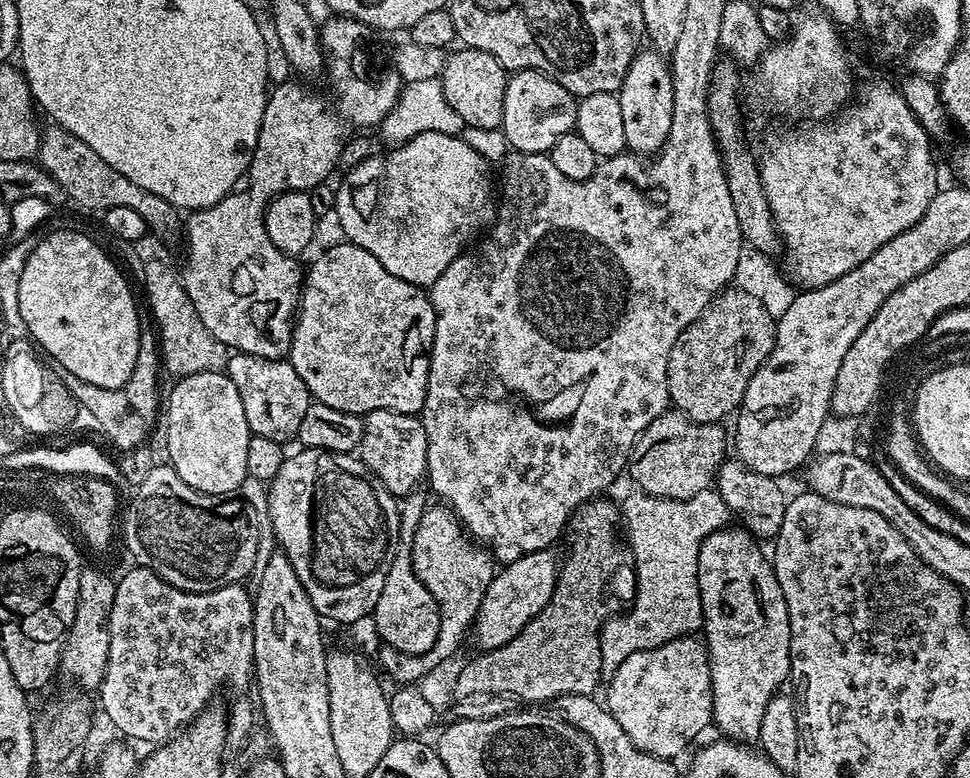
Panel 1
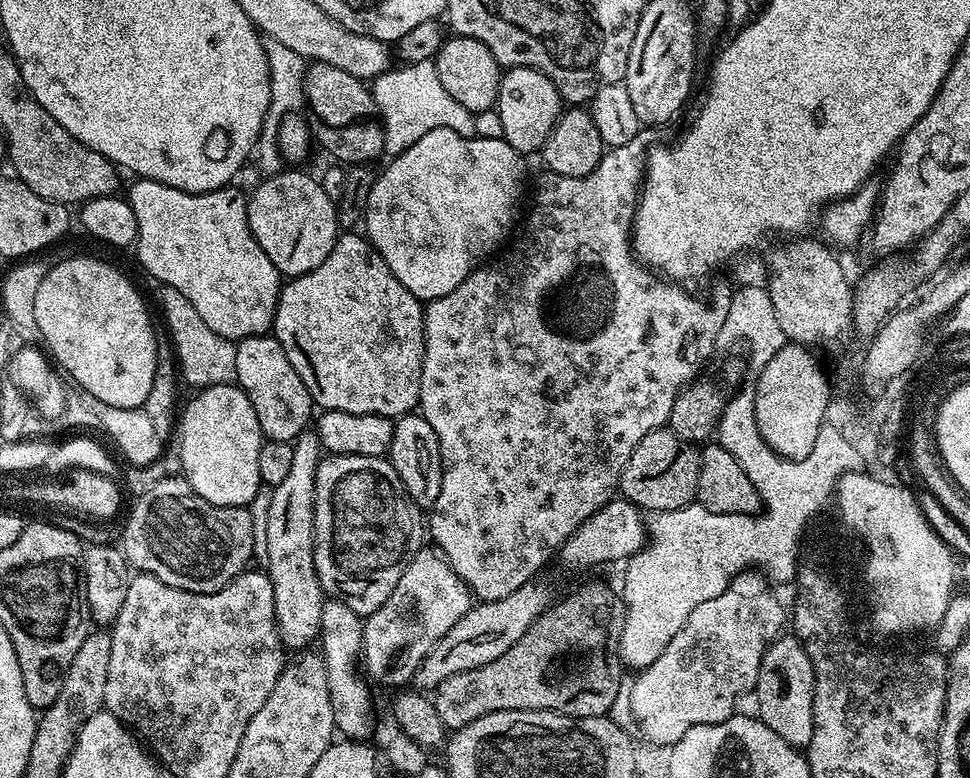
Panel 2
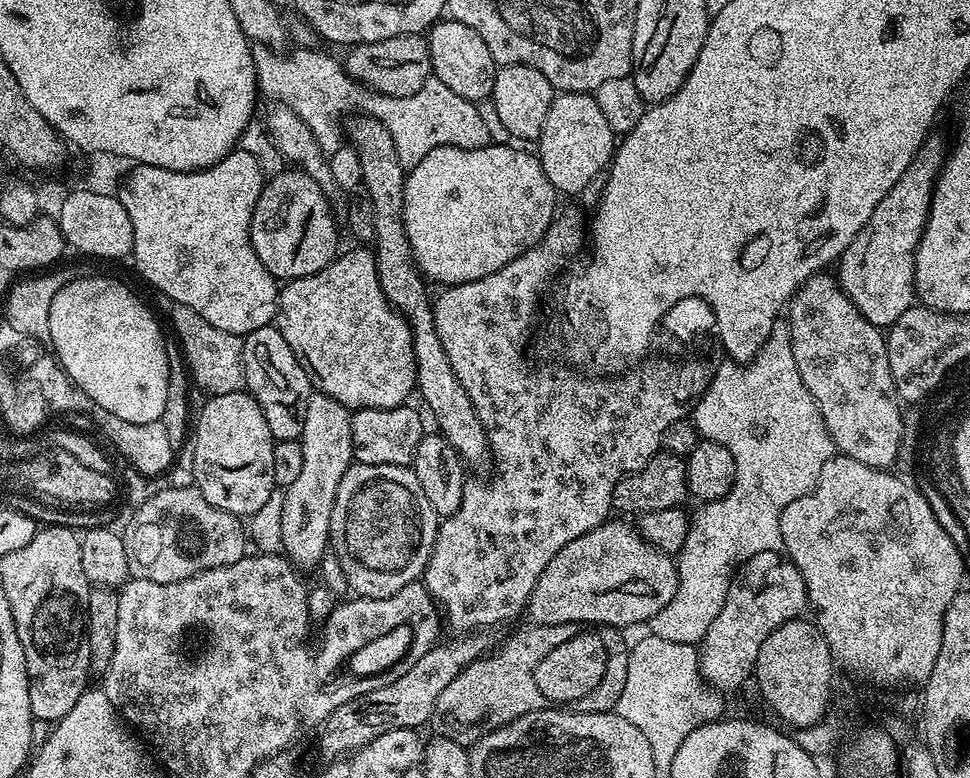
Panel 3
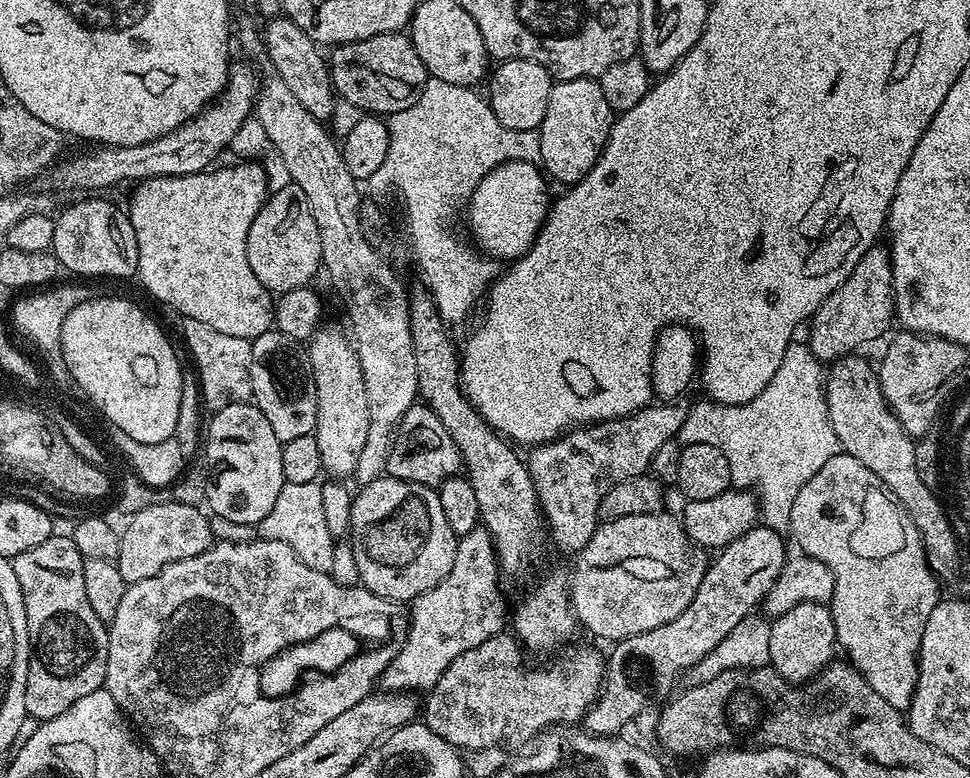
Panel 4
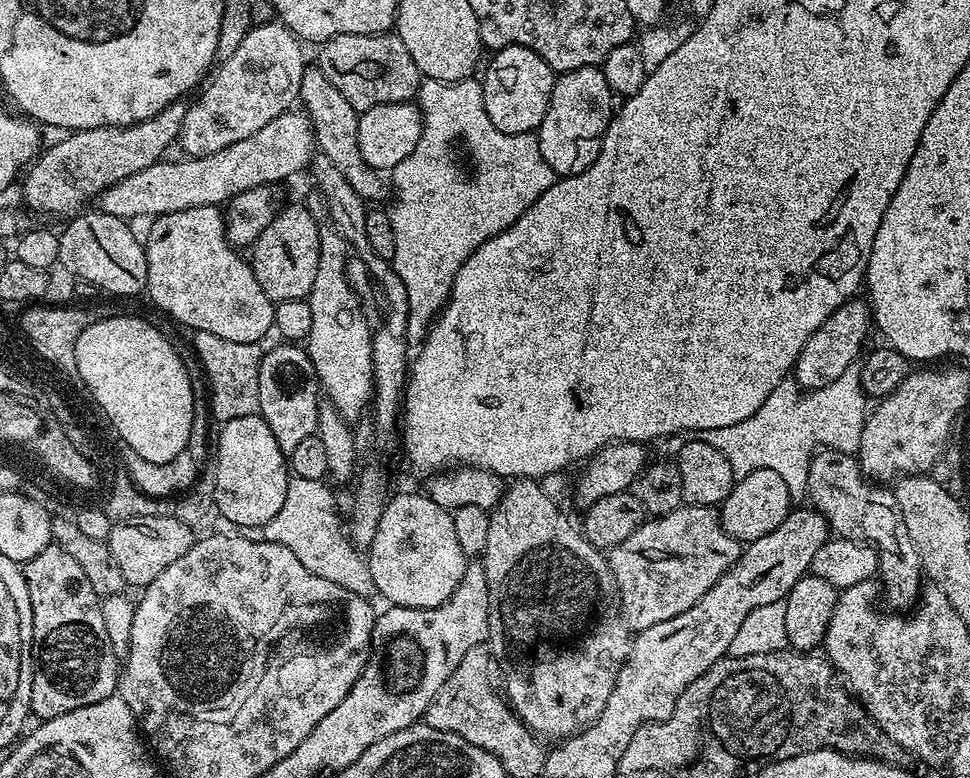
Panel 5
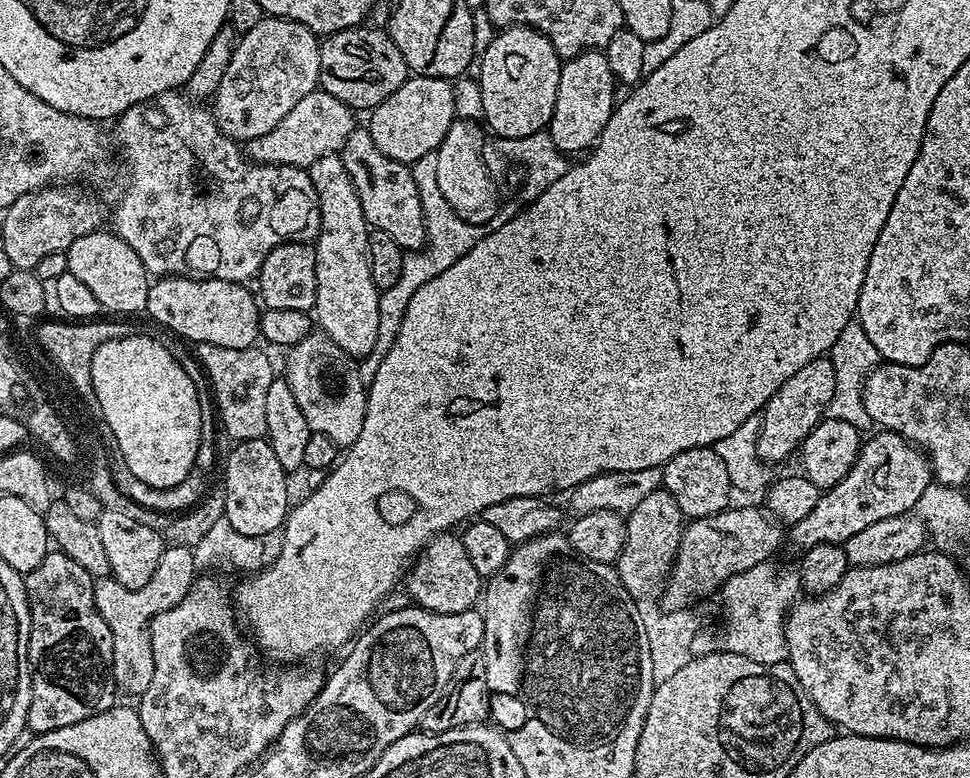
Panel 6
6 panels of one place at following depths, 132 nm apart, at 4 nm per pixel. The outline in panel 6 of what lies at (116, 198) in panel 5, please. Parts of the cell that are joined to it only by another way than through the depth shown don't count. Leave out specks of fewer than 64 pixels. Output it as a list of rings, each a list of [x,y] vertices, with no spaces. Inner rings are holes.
[[[317,90],[306,94],[302,102],[297,102],[294,110],[270,130],[270,134],[262,134],[258,138],[247,141],[246,152],[257,164],[281,164],[295,168],[308,168],[318,158],[339,153],[346,138],[358,127],[353,109],[347,108],[334,94],[326,94]]]

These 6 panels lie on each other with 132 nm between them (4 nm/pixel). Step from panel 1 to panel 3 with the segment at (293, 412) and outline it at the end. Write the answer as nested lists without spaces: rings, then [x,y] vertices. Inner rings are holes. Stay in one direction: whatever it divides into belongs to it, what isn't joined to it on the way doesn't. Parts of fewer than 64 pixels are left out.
[[[275,326],[254,330],[243,337],[243,342],[244,388],[258,402],[273,440],[299,440],[306,406],[314,391],[308,371],[298,362],[294,350],[286,346],[286,338],[282,338]]]

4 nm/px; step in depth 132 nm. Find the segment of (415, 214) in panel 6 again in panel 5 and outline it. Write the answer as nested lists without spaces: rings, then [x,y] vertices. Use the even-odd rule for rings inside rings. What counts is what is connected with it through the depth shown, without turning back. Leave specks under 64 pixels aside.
[[[318,66],[305,67],[302,74],[302,86],[298,97],[303,111],[308,113],[312,120],[312,128],[316,131],[316,148],[324,155],[327,163],[333,164],[342,174],[342,177],[353,187],[365,202],[376,200],[384,192],[385,177],[370,165],[364,163],[362,154],[358,150],[358,122],[360,117],[354,106],[338,94],[338,89]]]

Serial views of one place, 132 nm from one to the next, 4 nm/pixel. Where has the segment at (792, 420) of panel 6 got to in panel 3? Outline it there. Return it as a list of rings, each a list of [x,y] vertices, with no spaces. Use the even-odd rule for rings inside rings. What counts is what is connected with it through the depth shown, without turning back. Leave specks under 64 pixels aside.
[[[936,134],[929,135],[898,182],[890,186],[890,194],[886,194],[886,198],[874,206],[874,214],[870,214],[866,226],[858,230],[854,242],[846,246],[839,258],[838,281],[841,290],[857,310],[881,330],[891,328],[908,308],[913,307],[916,300],[916,247],[926,224],[932,192],[936,189],[936,177],[945,159],[946,144],[944,148]]]

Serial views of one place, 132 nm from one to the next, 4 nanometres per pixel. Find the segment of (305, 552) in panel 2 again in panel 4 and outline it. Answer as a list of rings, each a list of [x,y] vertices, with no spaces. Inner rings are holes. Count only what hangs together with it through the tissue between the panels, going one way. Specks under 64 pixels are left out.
[[[324,328],[312,333],[306,344],[306,359],[316,387],[316,431],[322,466],[332,478],[348,478],[355,473],[366,434],[370,434],[370,410],[366,406],[366,382],[349,333],[340,328]]]

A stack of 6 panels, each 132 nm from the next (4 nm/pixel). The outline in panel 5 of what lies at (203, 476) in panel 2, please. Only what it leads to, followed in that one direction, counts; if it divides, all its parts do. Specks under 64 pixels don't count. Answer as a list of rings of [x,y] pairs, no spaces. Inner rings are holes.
[[[259,414],[247,416],[246,418],[234,418],[223,421],[220,437],[214,440],[214,456],[216,452],[216,503],[215,511],[221,512],[232,524],[237,524],[237,529],[252,530],[248,528],[263,529],[274,514],[278,514],[278,509],[282,507],[282,502],[286,498],[286,486],[290,479],[290,469],[286,463],[286,453],[274,442],[274,434],[270,434],[270,426]]]

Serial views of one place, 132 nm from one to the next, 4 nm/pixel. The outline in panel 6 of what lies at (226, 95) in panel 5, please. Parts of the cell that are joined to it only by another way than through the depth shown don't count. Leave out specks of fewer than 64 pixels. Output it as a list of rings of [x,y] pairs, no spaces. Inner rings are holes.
[[[266,18],[258,22],[254,30],[243,33],[237,39],[232,61],[230,66],[226,66],[226,74],[222,74],[222,82],[214,97],[214,115],[219,128],[237,142],[270,134],[270,130],[274,130],[274,126],[278,126],[278,122],[282,122],[282,118],[294,110],[297,102],[302,102],[306,94],[317,91],[320,83],[320,46],[317,33],[293,20]]]

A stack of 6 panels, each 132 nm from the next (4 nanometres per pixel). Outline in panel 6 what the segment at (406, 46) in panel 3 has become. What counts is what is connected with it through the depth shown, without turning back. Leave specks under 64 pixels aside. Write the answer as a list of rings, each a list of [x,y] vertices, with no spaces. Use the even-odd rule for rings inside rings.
[[[383,27],[347,28],[323,37],[320,46],[320,83],[326,94],[334,94],[338,102],[347,108],[371,110],[379,106],[398,86],[409,78],[408,67],[402,58],[402,50],[394,46],[391,36]]]

